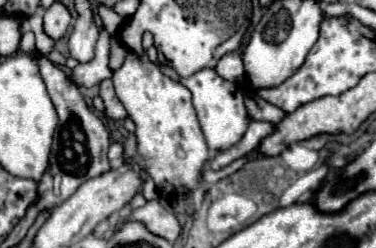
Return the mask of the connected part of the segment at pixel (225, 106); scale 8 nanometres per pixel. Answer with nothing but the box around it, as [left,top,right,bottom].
[160,65,250,151]

